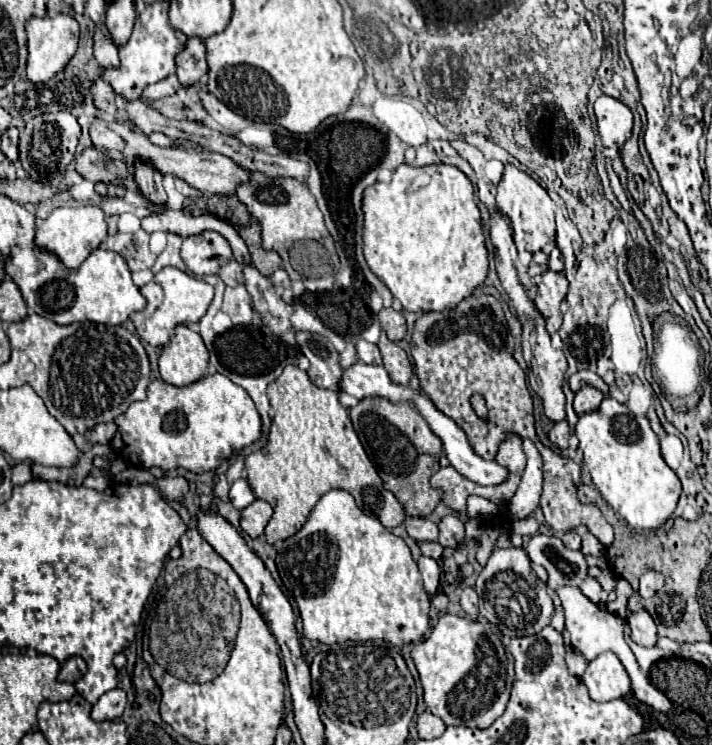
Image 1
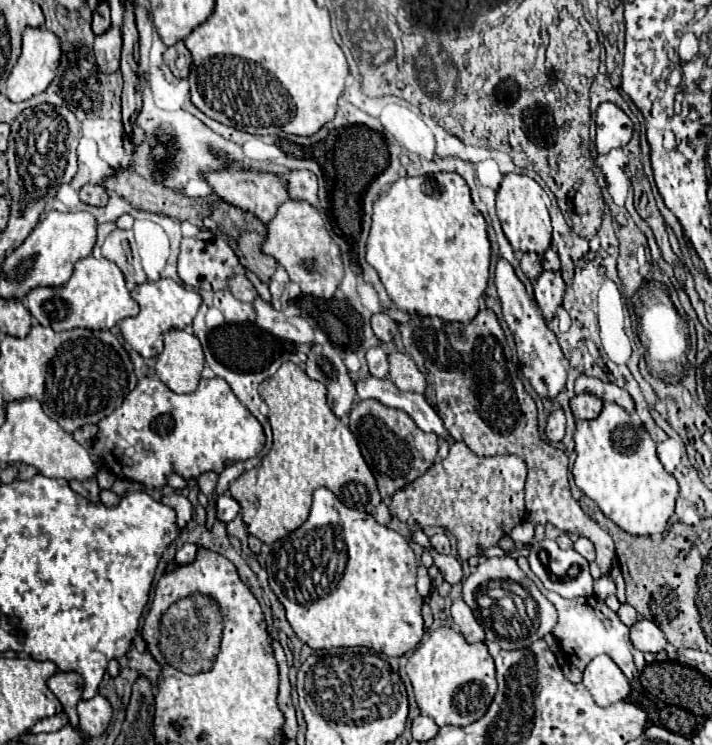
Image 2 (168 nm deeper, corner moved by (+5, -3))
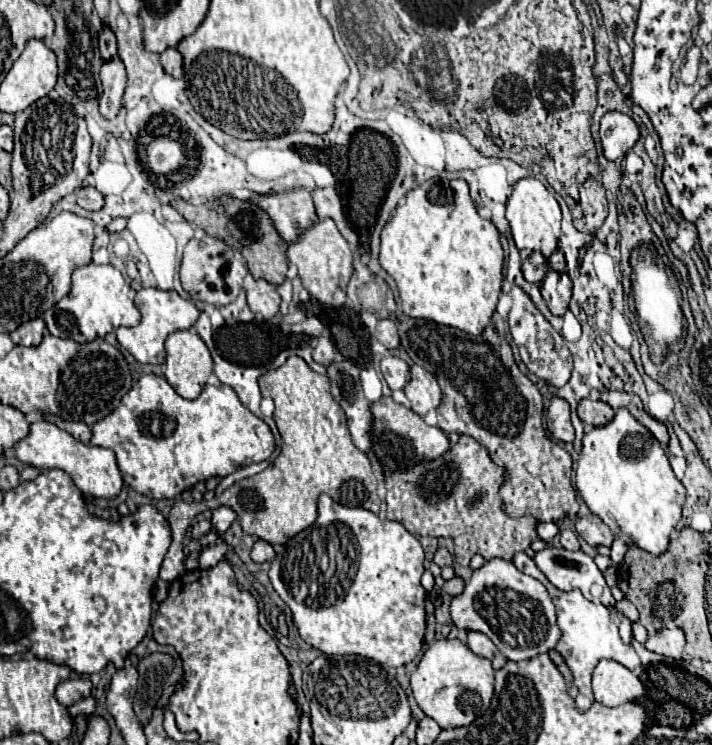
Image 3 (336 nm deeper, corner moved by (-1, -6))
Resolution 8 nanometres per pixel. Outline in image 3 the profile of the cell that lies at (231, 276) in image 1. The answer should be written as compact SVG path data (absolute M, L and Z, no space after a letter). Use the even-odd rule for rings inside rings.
M257 280L257 288L247 292L247 304L253 312L259 312L265 320L269 320L279 312L281 296L277 294L273 284L269 284L267 280Z

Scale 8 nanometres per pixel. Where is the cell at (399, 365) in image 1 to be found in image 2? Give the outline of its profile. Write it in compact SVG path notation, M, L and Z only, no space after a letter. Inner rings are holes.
M393 351L387 355L389 359L389 379L401 389L401 391L417 391L425 393L425 377L415 367L413 359L405 353Z

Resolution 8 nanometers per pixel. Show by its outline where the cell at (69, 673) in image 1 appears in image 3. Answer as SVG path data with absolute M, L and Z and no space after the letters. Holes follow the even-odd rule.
M89 678L63 680L55 690L55 696L57 696L59 704L63 704L63 706L73 706L79 700L87 698L89 694L91 694L91 680Z

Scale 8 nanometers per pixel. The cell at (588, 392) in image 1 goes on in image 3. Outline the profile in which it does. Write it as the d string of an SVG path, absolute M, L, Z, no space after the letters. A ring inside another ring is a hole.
M583 398L583 402L579 402L577 414L579 414L581 422L585 422L589 426L605 426L615 416L611 406L607 406L601 400L591 400L591 398Z

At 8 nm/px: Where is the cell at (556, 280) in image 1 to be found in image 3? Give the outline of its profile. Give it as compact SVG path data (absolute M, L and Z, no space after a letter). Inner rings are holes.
M549 270L545 280L541 282L541 294L547 302L547 308L555 316L563 316L569 310L569 300L571 300L571 278L567 272L555 272Z

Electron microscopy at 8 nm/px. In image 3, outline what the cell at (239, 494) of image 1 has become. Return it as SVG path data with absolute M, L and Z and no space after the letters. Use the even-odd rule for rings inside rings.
M221 506L221 508L213 510L213 516L211 516L211 528L213 528L215 532L223 534L223 532L229 530L229 526L231 526L233 520L235 520L235 512L233 512L231 508Z

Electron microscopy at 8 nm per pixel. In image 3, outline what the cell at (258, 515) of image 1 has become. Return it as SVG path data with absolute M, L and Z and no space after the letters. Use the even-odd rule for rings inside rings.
M265 540L255 542L253 552L251 552L251 558L255 562L269 562L269 560L273 560L273 556L275 556L275 550L273 550L273 546L269 542L265 542Z

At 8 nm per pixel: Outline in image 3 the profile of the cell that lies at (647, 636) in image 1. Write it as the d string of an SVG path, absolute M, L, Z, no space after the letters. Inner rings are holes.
M663 628L645 642L645 648L681 662L683 648L685 648L685 632L681 628L671 628L671 630Z

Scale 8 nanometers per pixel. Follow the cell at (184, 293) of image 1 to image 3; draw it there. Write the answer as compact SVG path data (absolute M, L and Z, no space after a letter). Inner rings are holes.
M143 288L135 294L135 306L141 312L141 322L135 328L117 328L117 342L135 356L137 362L143 364L163 364L165 362L165 348L163 342L169 334L177 330L187 330L191 328L197 318L199 310L191 300L181 298L175 290L159 290L159 288Z

